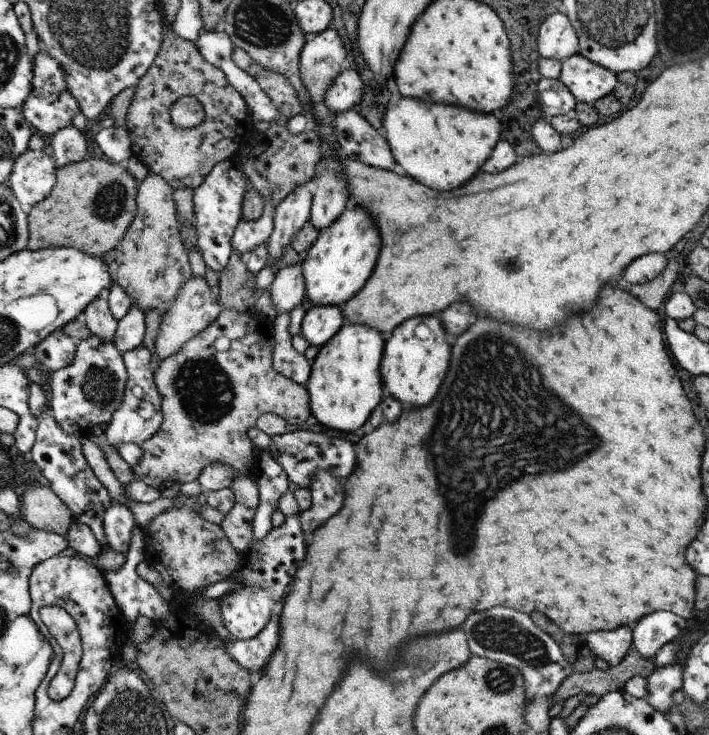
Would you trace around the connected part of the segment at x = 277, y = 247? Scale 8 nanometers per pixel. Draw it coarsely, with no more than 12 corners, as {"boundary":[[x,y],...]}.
{"boundary":[[296,186],[276,206],[268,266],[282,259],[311,215],[313,195]]}

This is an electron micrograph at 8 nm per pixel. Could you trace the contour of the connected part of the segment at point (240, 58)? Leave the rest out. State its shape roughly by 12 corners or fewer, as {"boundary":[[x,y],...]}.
{"boundary":[[234,47],[232,60],[290,118],[304,113],[285,76]]}

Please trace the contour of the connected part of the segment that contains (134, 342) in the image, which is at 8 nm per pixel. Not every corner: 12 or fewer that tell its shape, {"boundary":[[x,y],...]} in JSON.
{"boundary":[[133,304],[117,324],[114,346],[124,355],[142,345],[145,313]]}

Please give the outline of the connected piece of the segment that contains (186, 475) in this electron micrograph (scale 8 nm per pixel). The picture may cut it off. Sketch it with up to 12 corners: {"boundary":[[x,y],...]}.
{"boundary":[[223,308],[160,360],[162,424],[135,480],[236,468],[220,525],[254,540],[268,412],[300,428],[306,387],[274,372],[273,320]]}

